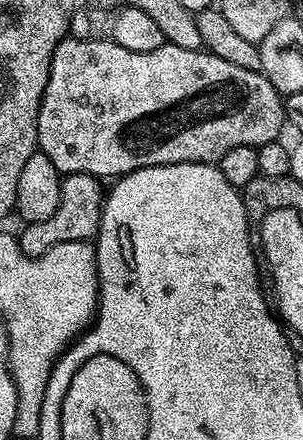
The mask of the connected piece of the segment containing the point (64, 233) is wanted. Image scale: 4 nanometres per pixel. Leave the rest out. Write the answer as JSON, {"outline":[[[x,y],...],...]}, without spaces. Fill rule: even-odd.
{"outline":[[[82,173],[64,175],[60,181],[58,209],[54,209],[54,214],[51,217],[46,217],[46,221],[29,223],[23,228],[25,230],[24,232],[19,232],[20,252],[31,259],[38,259],[42,257],[42,253],[54,249],[54,245],[62,245],[70,241],[95,240],[100,230],[100,212],[102,210],[102,191],[100,195],[100,183],[101,180],[95,175],[83,175]]]}

